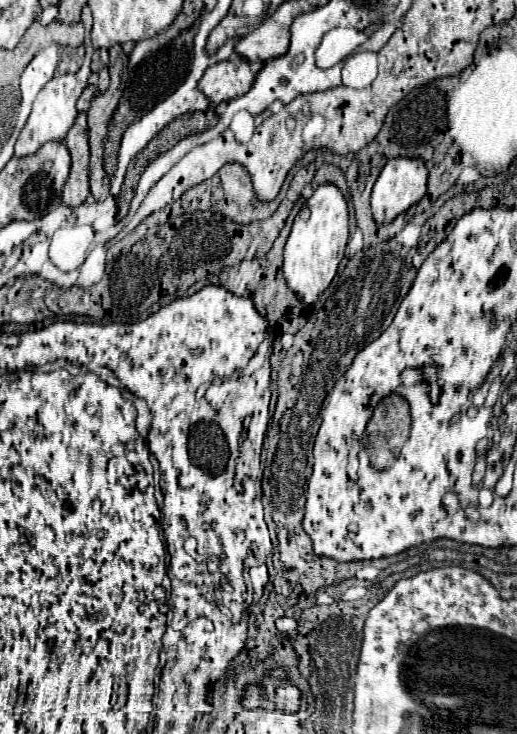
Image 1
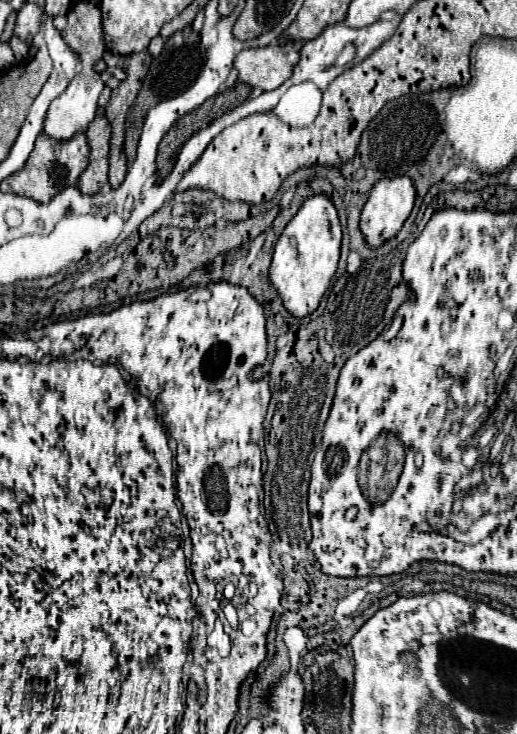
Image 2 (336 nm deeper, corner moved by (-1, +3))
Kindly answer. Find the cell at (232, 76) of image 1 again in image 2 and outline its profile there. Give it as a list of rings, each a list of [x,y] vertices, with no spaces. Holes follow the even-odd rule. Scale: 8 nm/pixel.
[[[292,40],[286,44],[270,44],[264,48],[248,48],[242,50],[234,66],[238,70],[238,82],[246,82],[252,88],[258,86],[262,90],[274,90],[284,84],[294,66],[300,60],[300,42]]]

